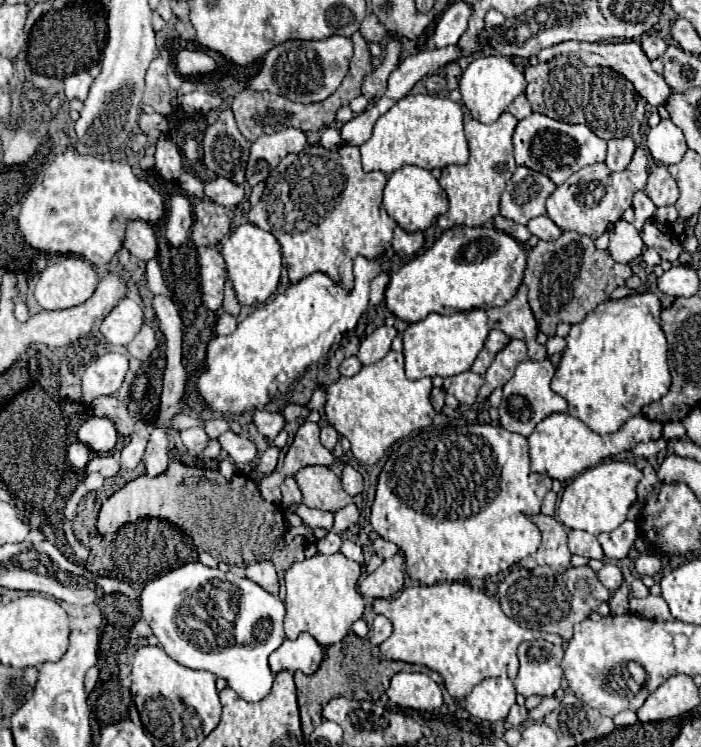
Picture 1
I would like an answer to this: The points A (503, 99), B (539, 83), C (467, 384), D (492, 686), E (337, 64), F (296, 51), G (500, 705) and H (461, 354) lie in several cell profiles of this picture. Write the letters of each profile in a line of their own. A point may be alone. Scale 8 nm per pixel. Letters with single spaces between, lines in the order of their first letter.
A
B
C
D G
E F
H

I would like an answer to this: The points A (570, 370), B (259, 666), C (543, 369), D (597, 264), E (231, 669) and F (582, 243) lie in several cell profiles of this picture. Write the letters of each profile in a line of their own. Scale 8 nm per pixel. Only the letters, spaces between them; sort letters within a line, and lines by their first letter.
A
B E
C
D F

